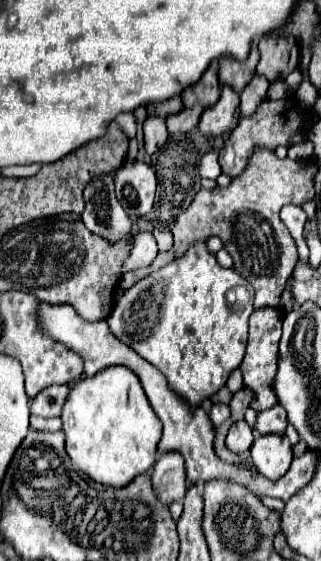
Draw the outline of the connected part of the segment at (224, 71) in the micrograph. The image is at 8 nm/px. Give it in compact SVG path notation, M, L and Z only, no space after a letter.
M257 43L251 49L251 55L247 61L233 61L233 59L221 59L219 61L219 83L221 85L229 85L231 89L235 89L237 93L241 93L245 89L245 85L253 79L255 75L255 67L259 63L259 51L257 51Z

